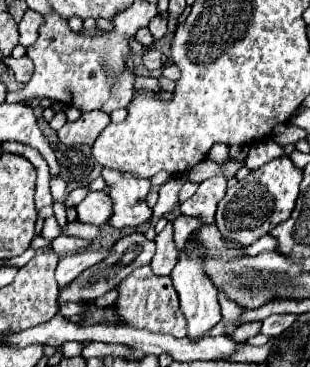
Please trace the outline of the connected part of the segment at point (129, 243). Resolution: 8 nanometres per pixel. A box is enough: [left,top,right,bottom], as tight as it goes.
[59,231,155,303]

